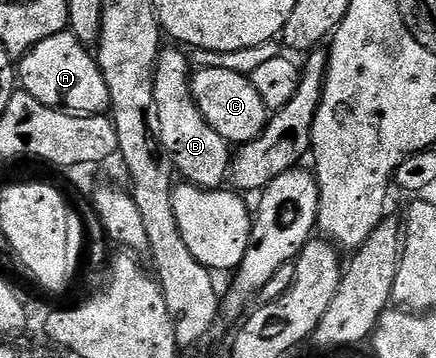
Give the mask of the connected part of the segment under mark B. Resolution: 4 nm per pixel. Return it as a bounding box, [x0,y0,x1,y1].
[155,49,231,188]

